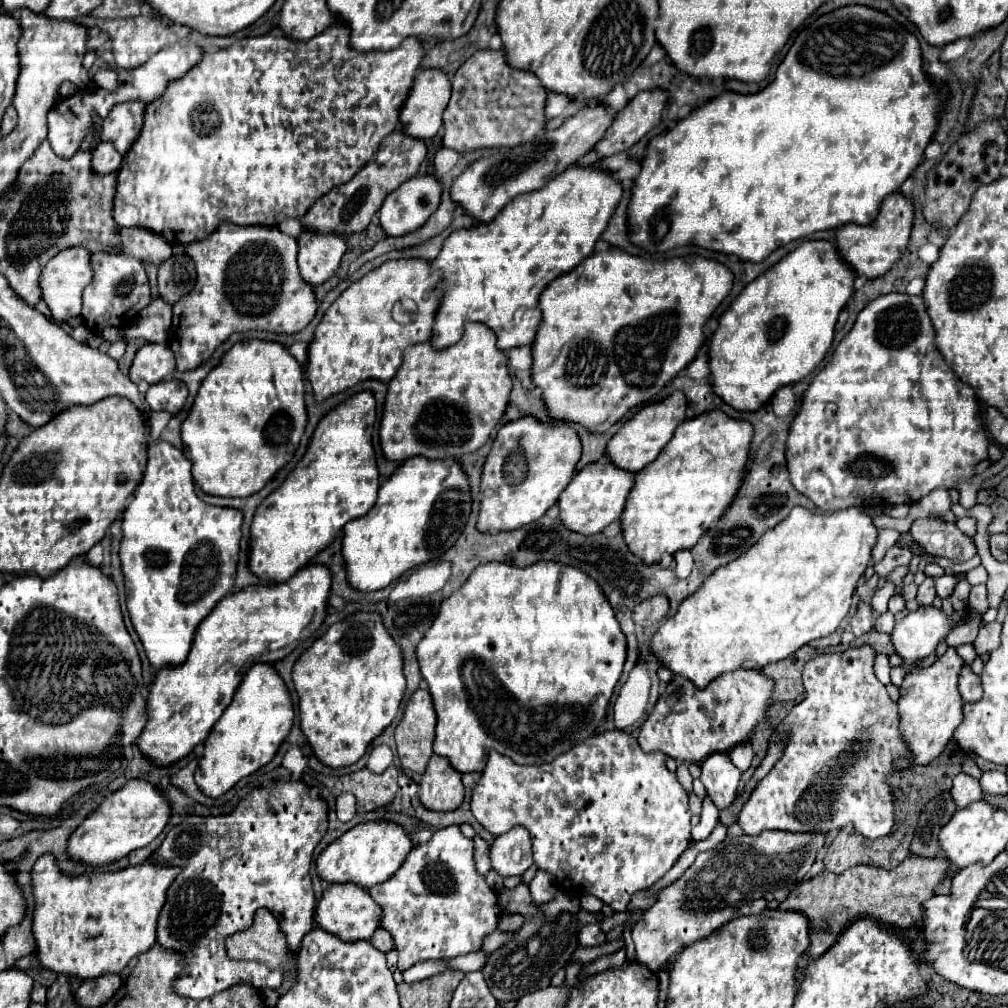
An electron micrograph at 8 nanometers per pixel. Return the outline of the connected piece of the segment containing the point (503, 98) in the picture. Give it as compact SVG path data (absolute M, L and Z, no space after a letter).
M476 51L452 79L452 97L444 111L442 143L448 149L466 153L480 147L516 147L532 141L544 133L544 101L546 91L536 75L510 67L502 51Z

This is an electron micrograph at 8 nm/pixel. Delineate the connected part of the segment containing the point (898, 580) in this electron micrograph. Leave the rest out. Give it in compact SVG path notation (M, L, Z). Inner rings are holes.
M899 566L895 568L888 577L888 581L893 582L896 585L895 593L902 594L902 588L904 586L903 579L909 572L908 566Z

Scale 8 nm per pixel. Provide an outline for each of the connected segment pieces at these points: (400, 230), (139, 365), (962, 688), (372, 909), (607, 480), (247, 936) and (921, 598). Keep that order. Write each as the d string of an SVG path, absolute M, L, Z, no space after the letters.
M418 175L386 197L378 217L388 237L400 237L420 229L440 203L442 187L432 175Z
M146 343L138 349L134 363L130 367L130 379L134 383L146 381L150 385L170 379L176 369L174 353L166 343Z
M964 665L958 679L958 691L966 703L974 703L982 697L982 683L980 677L970 669L970 665Z
M352 883L326 887L326 891L322 893L322 899L316 907L316 913L314 913L314 921L322 931L338 935L342 941L350 941L350 943L352 941L370 941L374 931L380 927L380 919L382 919L382 909L372 901L372 897L368 895L366 889L356 887Z
M606 459L586 465L582 471L578 471L572 477L570 485L562 491L562 495L558 499L562 525L574 533L580 533L580 535L600 533L606 525L620 519L632 485L634 485L634 473L622 471Z
M266 909L256 911L256 919L250 929L226 939L226 951L230 959L258 959L272 969L282 967L284 973L294 965L294 953L288 951L280 925Z
M926 577L924 583L918 587L918 597L916 597L916 601L918 601L920 605L932 605L934 597L936 597L934 579L932 579L932 577Z

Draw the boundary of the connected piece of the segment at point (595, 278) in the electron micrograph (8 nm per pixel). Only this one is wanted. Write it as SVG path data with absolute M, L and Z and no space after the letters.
M618 247L606 249L606 251L596 251L590 257L586 257L574 271L554 279L548 283L548 287L542 291L538 299L538 309L542 313L542 321L536 331L536 339L532 343L532 381L536 387L542 389L542 399L546 405L546 411L552 419L566 421L566 423L578 423L586 427L590 433L606 433L616 421L620 421L630 409L648 403L654 399L660 389L674 379L696 355L696 351L704 343L704 325L710 319L710 315L716 311L716 307L722 303L722 299L728 295L732 289L732 273L718 261L704 259L700 255L688 255L688 257L674 257L674 259L664 259L664 261L648 261L642 257L628 255L626 251L620 251Z

